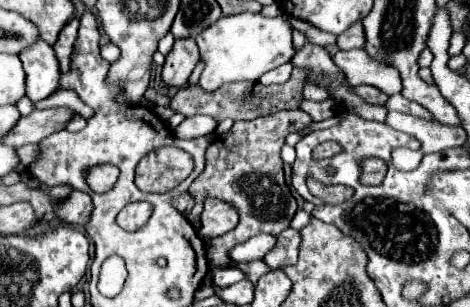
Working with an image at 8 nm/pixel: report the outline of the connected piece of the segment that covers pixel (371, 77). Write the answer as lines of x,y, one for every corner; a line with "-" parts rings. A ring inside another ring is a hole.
364,49
339,50
334,63
348,75
348,83
356,85
374,85
386,95
396,95
402,89
400,73
392,69
392,65
384,65
382,61
372,61

